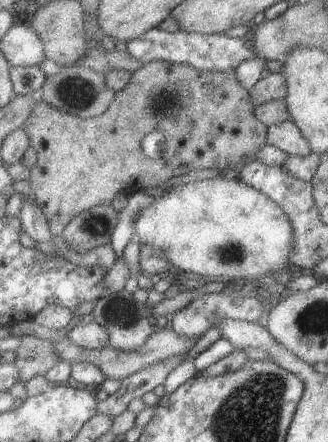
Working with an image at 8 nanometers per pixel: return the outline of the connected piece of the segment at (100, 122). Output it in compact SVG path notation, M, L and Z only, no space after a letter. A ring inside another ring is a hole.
M156 60L138 68L138 70L132 74L130 84L128 84L124 90L117 92L109 111L100 116L84 120L78 116L60 112L58 108L50 106L48 102L45 102L45 100L41 98L38 101L38 104L36 104L36 108L34 108L31 118L28 118L28 121L24 124L23 128L28 132L28 136L30 136L32 147L38 152L38 164L31 170L27 187L28 190L31 191L34 201L40 206L40 209L44 214L46 214L46 218L48 218L50 224L50 230L55 236L62 236L64 230L68 227L68 224L70 224L80 212L89 210L94 206L104 204L111 205L112 202L116 200L116 196L120 193L127 195L129 193L139 192L141 188L154 188L154 186L160 186L160 184L168 182L172 177L182 176L188 174L188 172L201 172L202 168L206 168L206 170L208 170L208 168L212 168L212 170L216 168L216 170L224 170L224 172L226 172L227 169L241 171L246 165L254 163L257 160L258 151L268 143L269 130L269 128L255 116L255 106L252 104L250 91L246 90L246 88L240 84L240 80L238 80L236 76L236 70L228 70L228 72L224 73L198 72L196 68L192 68L192 66L186 64L172 64L170 62L162 62L162 60ZM154 130L160 130L172 144L178 144L178 146L174 146L172 150L168 150L168 152L172 152L172 154L178 156L176 162L174 162L174 160L170 160L170 162L162 162L162 160L156 160L156 158L152 160L152 158L146 156L146 152L142 150L142 140L144 140L150 132L154 132Z

